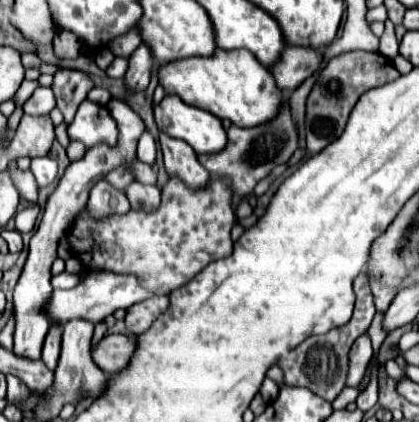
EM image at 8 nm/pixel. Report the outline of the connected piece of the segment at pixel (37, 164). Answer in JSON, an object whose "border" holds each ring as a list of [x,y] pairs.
{"border":[[[34,157],[32,159],[32,165],[30,165],[30,171],[34,173],[38,185],[40,187],[46,187],[46,185],[50,185],[54,181],[56,171],[58,171],[58,165],[50,157]]]}

